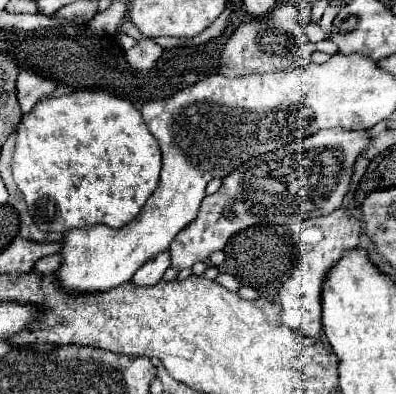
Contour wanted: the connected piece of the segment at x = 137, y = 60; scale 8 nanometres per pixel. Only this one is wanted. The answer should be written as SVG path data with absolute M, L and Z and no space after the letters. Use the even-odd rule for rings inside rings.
M146 37L126 51L126 59L134 69L152 69L152 65L160 55L162 55L162 47L154 39L146 39Z

